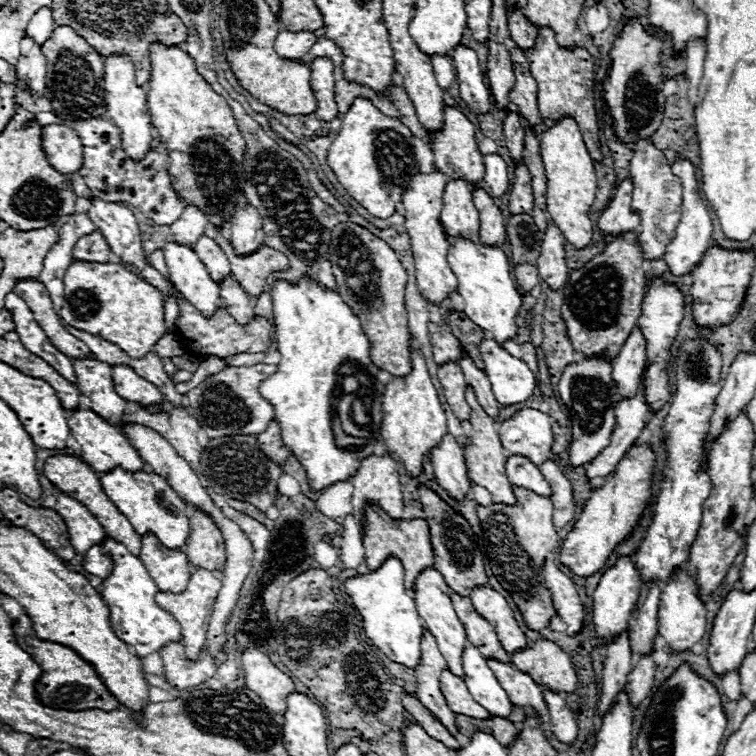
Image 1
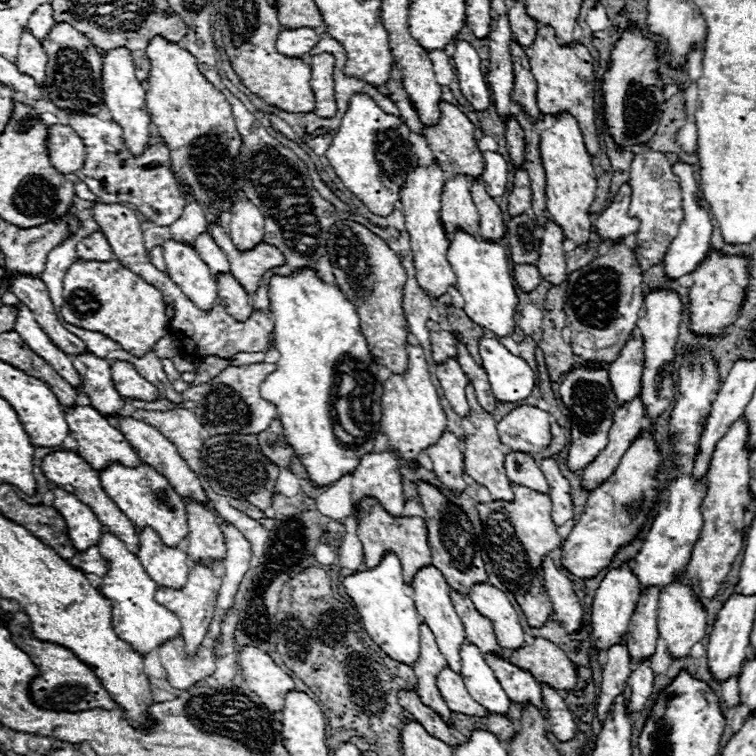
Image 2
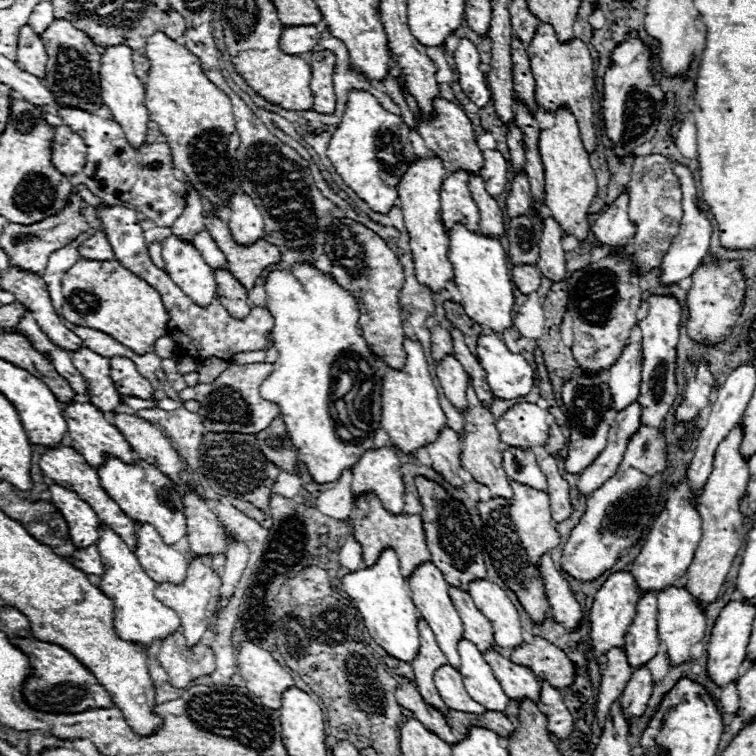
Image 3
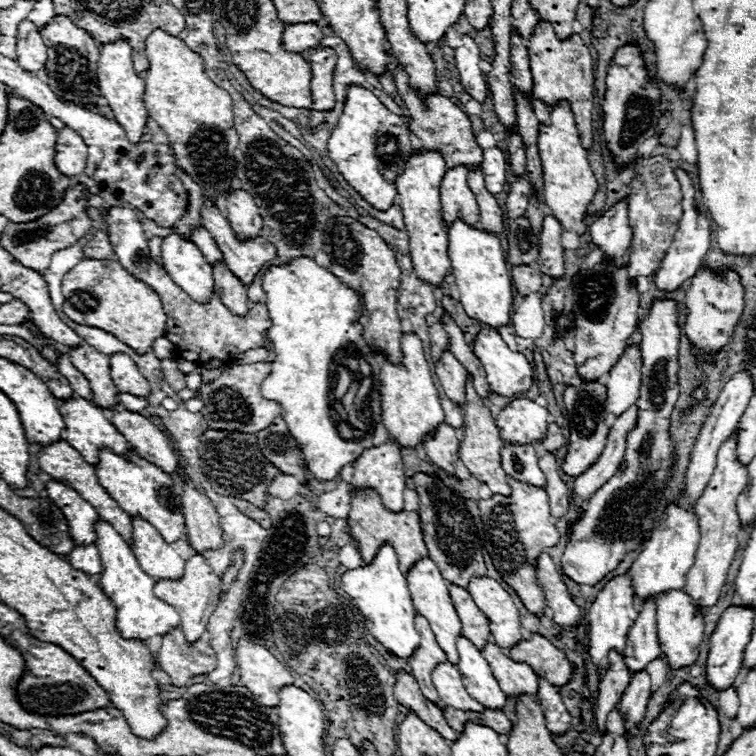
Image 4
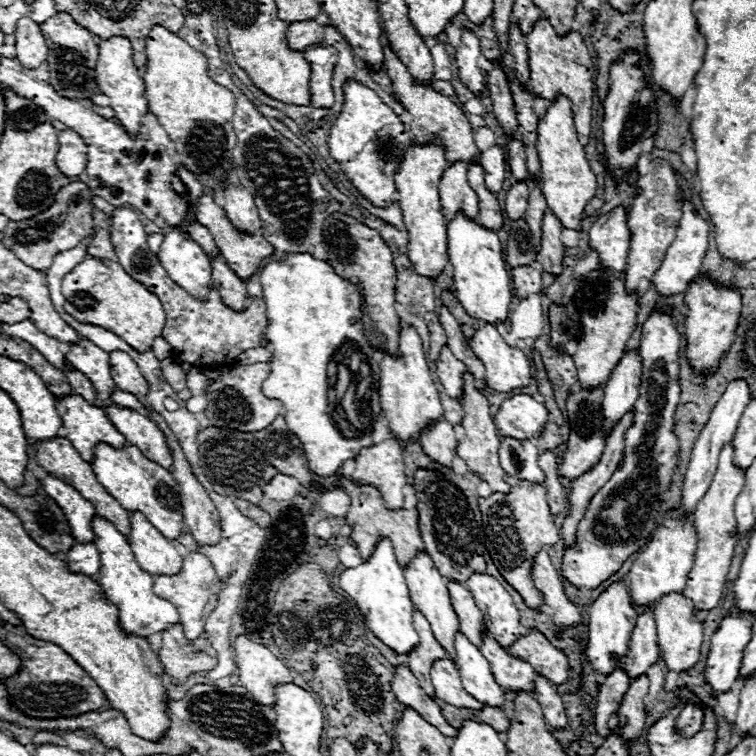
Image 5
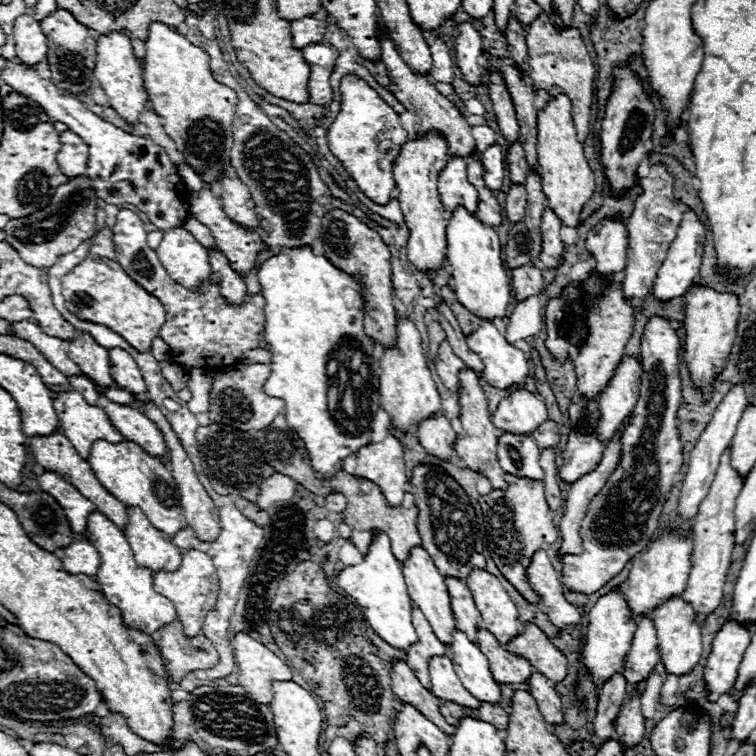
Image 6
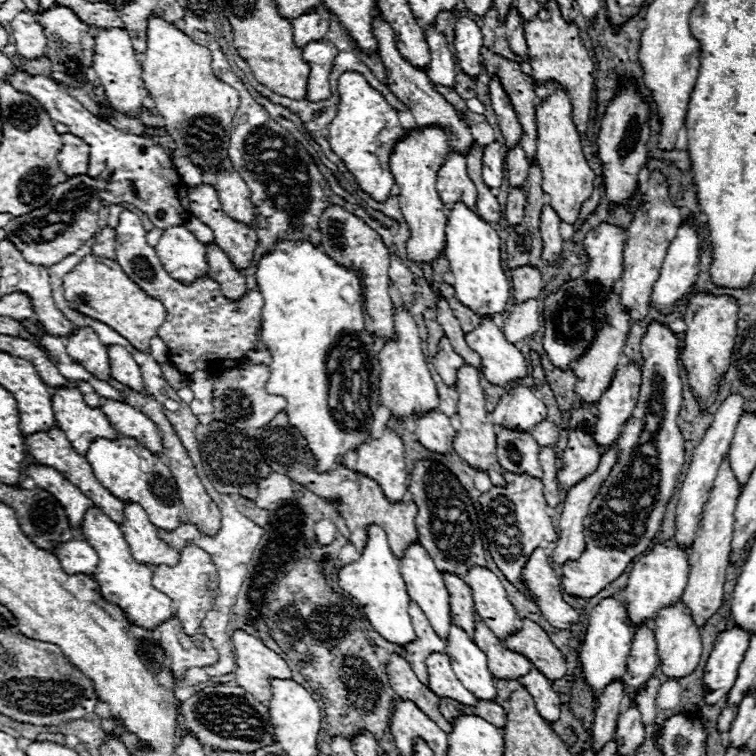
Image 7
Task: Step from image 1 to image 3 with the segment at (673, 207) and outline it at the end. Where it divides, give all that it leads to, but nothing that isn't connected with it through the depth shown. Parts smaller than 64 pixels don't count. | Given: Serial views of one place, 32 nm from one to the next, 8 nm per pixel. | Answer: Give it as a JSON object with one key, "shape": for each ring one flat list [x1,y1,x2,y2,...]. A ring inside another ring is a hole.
{"shape":[[662,154,650,156,634,156,632,164,632,180,628,182,630,188,630,206,628,214,638,224,634,234,634,252,632,260,640,274,648,272,654,266,660,266,668,246,672,244,674,236,678,234,678,224,682,218,682,192,678,178,672,172,672,162]]}

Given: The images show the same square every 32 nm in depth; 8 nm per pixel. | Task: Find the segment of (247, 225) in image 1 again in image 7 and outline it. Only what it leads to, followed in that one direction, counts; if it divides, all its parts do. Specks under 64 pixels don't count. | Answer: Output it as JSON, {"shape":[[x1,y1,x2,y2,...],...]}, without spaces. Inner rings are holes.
{"shape":[[220,168,214,186,218,188,222,210,228,216,234,216,234,220,242,220,254,226,254,204,250,200,250,190,244,184,244,180,238,176,238,172]]}

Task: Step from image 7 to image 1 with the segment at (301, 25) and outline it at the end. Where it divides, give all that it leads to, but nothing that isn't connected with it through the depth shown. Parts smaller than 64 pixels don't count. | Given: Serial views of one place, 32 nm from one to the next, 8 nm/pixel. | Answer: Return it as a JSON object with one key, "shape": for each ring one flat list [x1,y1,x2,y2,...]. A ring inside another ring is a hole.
{"shape":[[280,32,274,40,274,50,284,60,302,60,302,56,312,48,318,40,312,32]]}

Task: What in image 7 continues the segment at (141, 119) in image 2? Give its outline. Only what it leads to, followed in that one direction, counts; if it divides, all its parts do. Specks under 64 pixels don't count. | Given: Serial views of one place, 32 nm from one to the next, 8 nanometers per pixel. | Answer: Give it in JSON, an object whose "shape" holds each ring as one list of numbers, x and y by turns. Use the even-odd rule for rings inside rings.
{"shape":[[110,28,110,30,100,30,96,34,96,46,94,46,94,72,98,76,100,86,104,88,110,104,114,110,128,118,136,118,142,112,142,100,148,96,142,80,142,66,136,56,136,50,132,48,130,36,126,30,120,28]]}

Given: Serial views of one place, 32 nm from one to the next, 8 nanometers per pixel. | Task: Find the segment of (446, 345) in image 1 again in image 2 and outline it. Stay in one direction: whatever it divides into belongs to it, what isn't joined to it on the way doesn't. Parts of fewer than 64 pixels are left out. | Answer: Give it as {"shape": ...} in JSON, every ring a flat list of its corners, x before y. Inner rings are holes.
{"shape":[[446,330,432,332,430,340,432,340,432,356,436,362,456,358,456,338,452,332]]}

